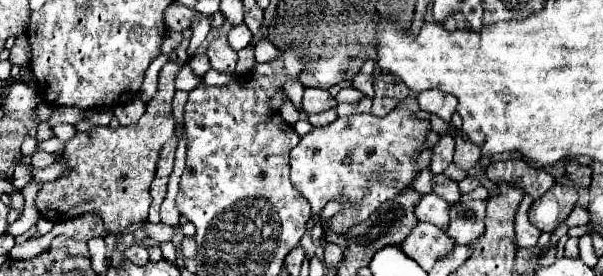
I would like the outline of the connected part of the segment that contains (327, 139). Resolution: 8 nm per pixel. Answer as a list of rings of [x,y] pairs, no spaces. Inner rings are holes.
[[[394,108],[382,118],[374,114],[338,116],[332,124],[312,128],[302,136],[290,152],[290,180],[312,204],[312,216],[320,218],[322,208],[330,200],[348,200],[348,206],[342,208],[340,214],[322,222],[324,232],[332,228],[336,234],[344,234],[354,222],[366,220],[382,202],[412,188],[412,180],[418,176],[414,160],[422,152],[422,142],[428,132],[430,122],[418,120],[416,114],[406,108]]]

